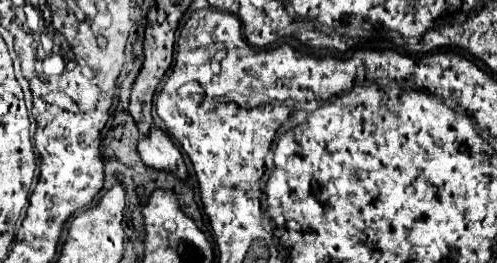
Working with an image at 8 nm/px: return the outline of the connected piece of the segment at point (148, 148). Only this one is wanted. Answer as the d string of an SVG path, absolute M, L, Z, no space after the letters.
M153 126L151 132L147 132L147 136L141 136L137 152L141 160L155 170L167 170L179 178L187 176L181 150L175 146L173 138L157 126Z

